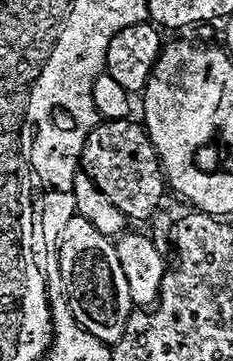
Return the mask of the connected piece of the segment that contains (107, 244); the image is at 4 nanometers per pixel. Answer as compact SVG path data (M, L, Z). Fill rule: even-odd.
M77 216L70 218L58 239L58 267L70 311L79 326L104 343L118 342L130 319L132 303L128 280L111 235L100 232L88 220Z

